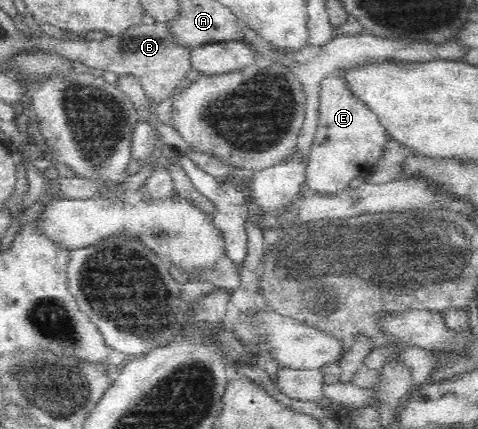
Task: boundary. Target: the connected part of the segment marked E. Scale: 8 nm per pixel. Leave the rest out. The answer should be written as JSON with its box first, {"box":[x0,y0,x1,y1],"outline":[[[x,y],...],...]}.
{"box":[307,73,390,197],"outline":[[[332,73],[321,81],[319,124],[307,163],[307,184],[320,196],[332,197],[339,194],[354,177],[367,175],[380,161],[382,147],[390,136],[379,123],[379,117],[353,95],[345,74]]]}

